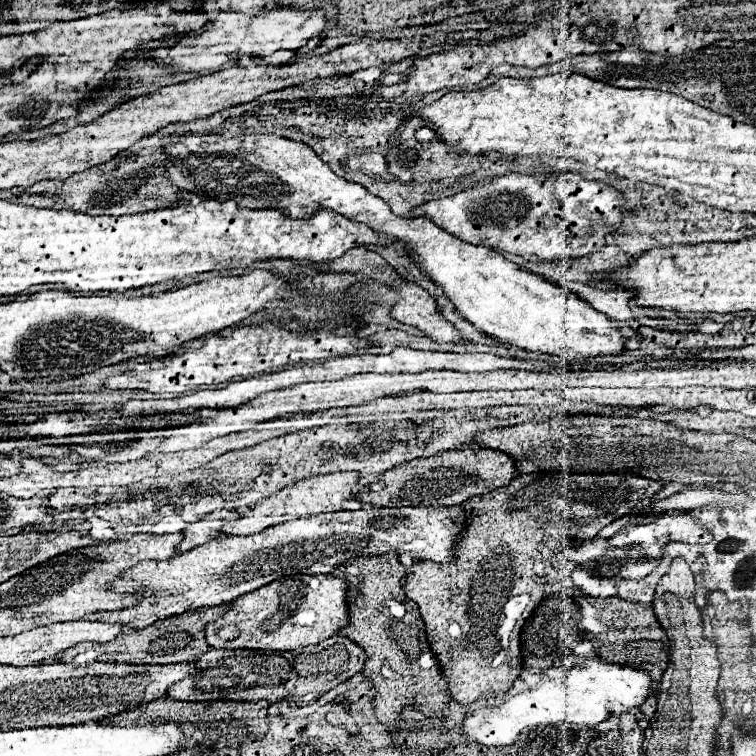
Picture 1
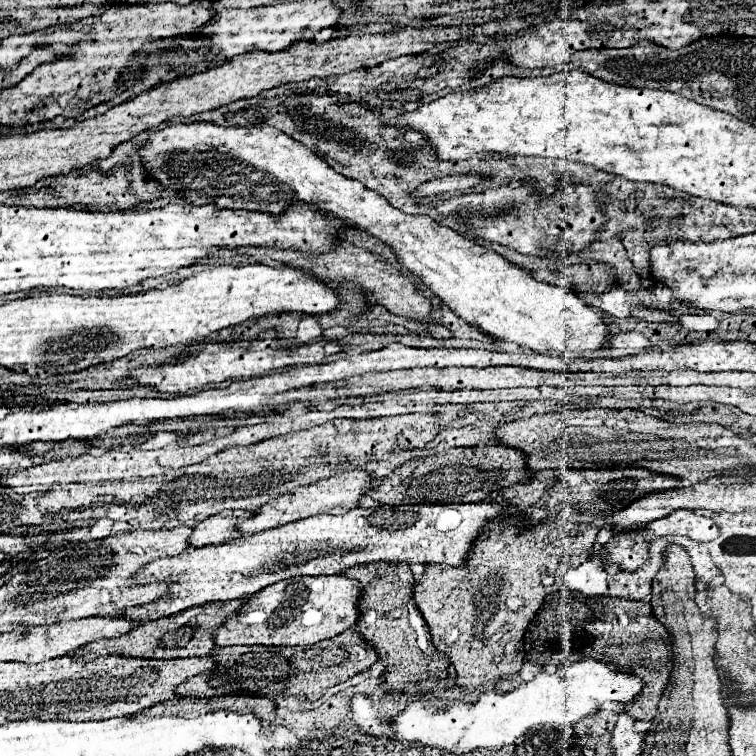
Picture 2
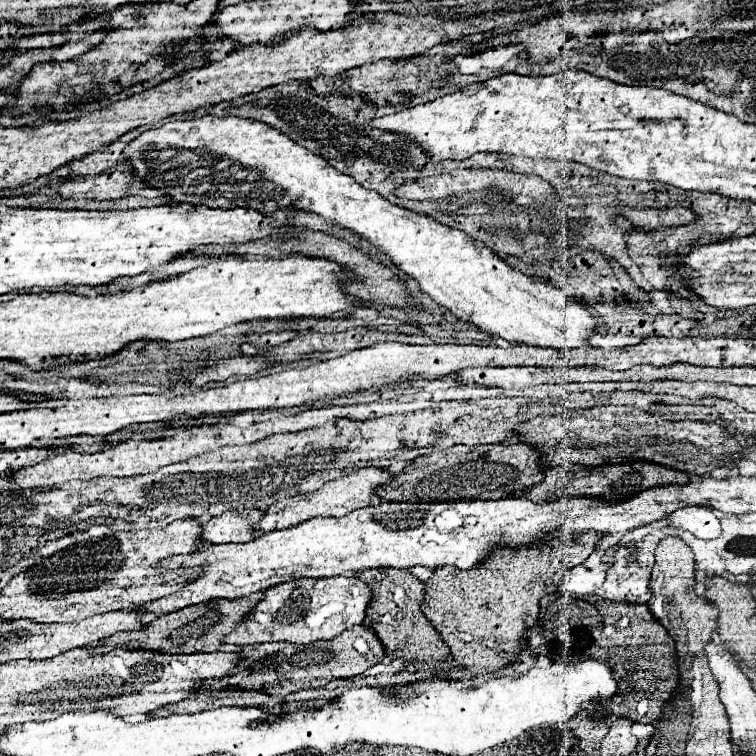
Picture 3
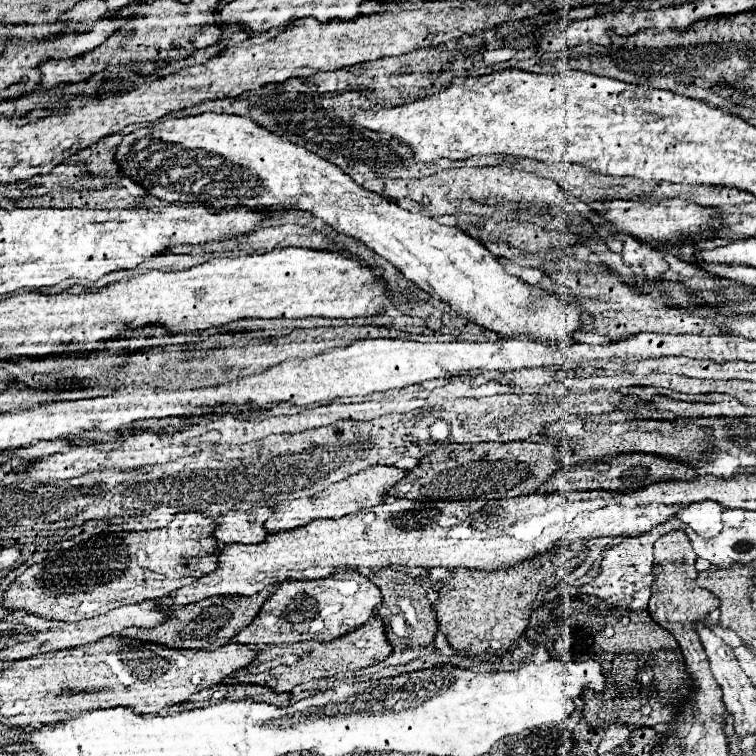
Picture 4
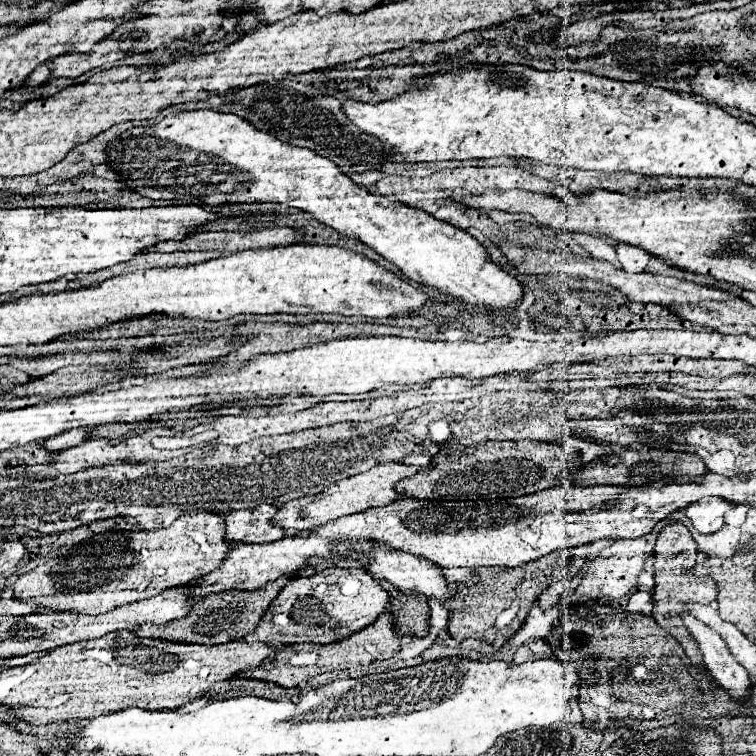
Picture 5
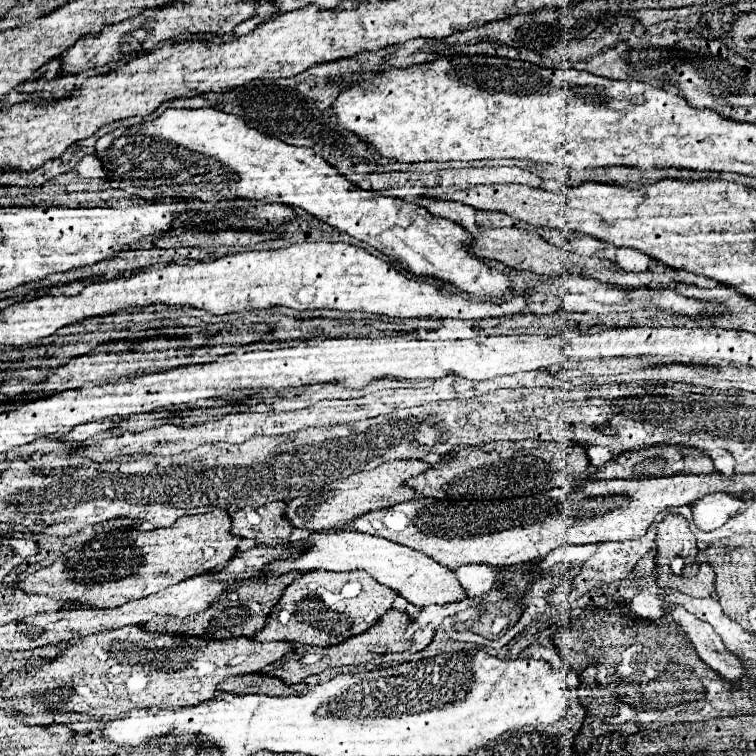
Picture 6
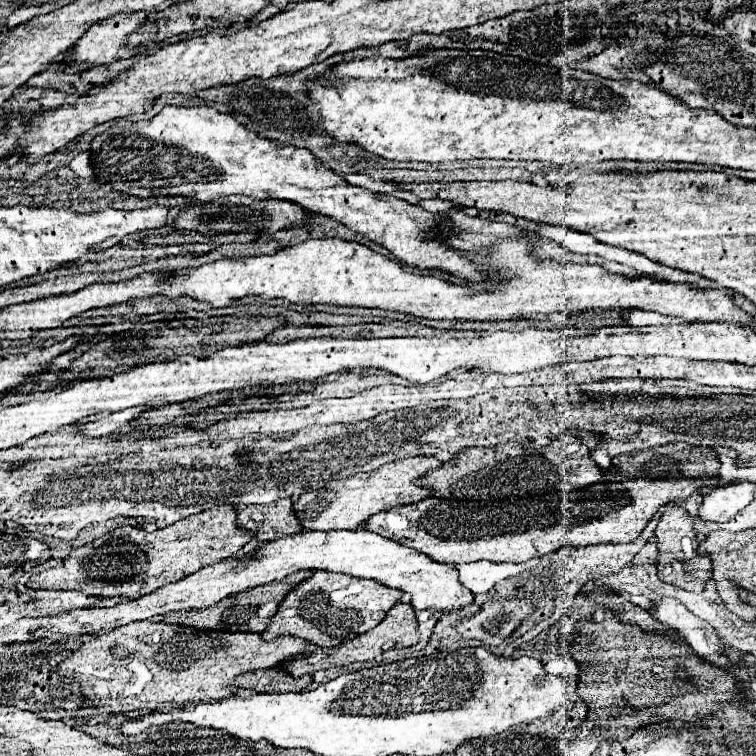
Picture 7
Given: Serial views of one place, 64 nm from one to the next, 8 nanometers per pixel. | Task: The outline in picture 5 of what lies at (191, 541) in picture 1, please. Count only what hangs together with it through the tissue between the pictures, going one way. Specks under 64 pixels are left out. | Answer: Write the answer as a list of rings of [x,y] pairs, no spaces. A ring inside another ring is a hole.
[[[260,504],[254,510],[228,512],[224,516],[226,522],[224,538],[228,542],[246,542],[246,544],[268,544],[272,540],[282,540],[284,530],[270,522],[276,510],[278,508],[272,504]]]

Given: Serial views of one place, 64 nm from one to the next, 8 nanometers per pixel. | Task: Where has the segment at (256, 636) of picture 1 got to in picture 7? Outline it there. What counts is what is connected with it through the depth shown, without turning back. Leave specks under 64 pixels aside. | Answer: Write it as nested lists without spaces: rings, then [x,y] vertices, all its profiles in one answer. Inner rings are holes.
[[[318,570],[314,576],[306,578],[286,594],[276,614],[272,616],[270,626],[260,636],[266,642],[278,636],[296,636],[322,648],[338,646],[378,626],[386,612],[400,600],[400,596],[400,590],[378,584],[376,580]]]

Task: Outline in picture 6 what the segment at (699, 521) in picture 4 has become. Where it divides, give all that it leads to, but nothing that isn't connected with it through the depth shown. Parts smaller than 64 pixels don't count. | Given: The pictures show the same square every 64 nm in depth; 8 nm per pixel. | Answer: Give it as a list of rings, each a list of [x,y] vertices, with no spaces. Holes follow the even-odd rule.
[[[708,494],[708,496],[700,498],[698,502],[694,502],[694,506],[692,506],[694,524],[696,524],[696,528],[700,528],[704,532],[716,530],[722,524],[726,524],[730,514],[734,514],[742,504],[746,504],[746,500],[736,498],[736,496]]]

